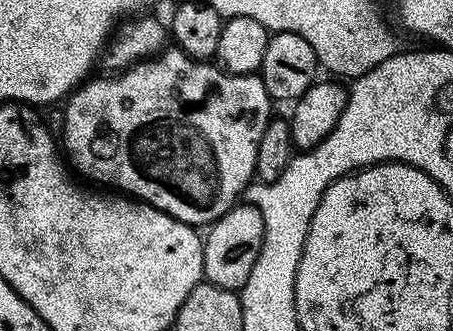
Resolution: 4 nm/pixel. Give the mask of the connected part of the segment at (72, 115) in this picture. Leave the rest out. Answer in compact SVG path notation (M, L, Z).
M170 45L159 51L157 55L142 60L141 63L129 67L126 71L110 73L102 77L106 79L94 78L87 78L86 82L65 100L64 110L61 112L64 117L64 133L61 142L64 144L64 151L68 159L68 154L70 154L69 162L72 164L73 170L79 176L87 175L88 178L95 179L98 183L107 183L110 186L107 188L117 189L139 201L151 203L156 209L168 213L172 218L180 220L181 223L191 225L215 223L221 215L228 213L230 208L243 198L243 191L255 178L254 166L260 137L263 137L265 127L272 118L272 112L270 112L272 100L269 93L266 92L261 74L227 75L221 67L213 62L196 60L190 55L184 54L176 45Z

